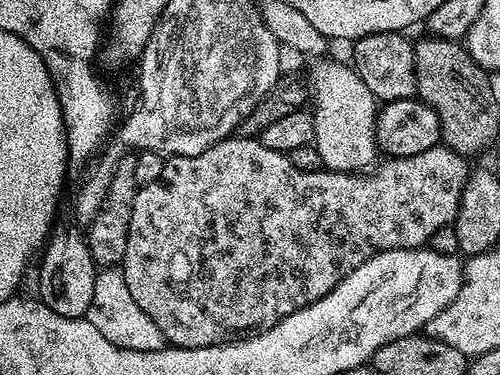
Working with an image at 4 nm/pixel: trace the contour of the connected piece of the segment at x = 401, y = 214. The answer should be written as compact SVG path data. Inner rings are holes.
M226 138L197 155L171 156L161 166L159 179L154 183L145 183L137 190L132 202L132 210L128 215L128 236L122 264L126 289L130 289L130 297L134 297L138 309L142 309L142 313L146 313L150 321L158 325L165 340L174 347L209 347L219 343L231 343L233 339L254 335L257 331L265 331L290 313L310 306L326 293L333 291L355 267L362 266L371 255L376 255L380 251L423 248L438 229L451 224L459 215L460 198L470 174L469 160L443 145L431 147L426 149L426 153L418 153L410 157L389 158L384 161L388 163L381 162L367 173L353 173L327 169L300 171L288 160L285 152L266 149L266 145L262 145L259 138L236 138Z

